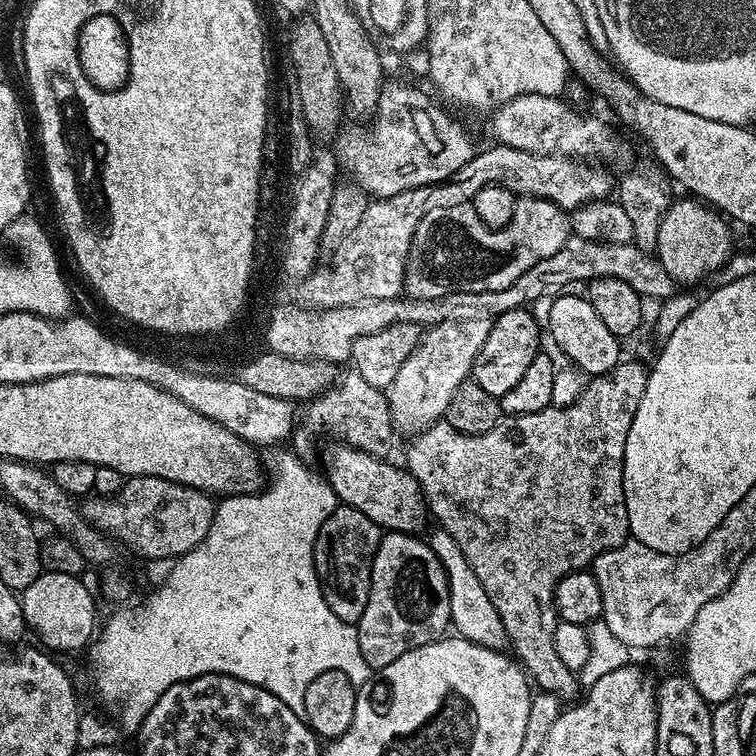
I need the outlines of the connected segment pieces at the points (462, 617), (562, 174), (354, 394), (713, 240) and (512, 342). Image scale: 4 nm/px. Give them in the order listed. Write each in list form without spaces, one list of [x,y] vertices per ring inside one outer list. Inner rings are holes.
[[[435,529],[435,533],[428,538],[428,545],[432,551],[436,562],[440,562],[446,576],[446,590],[448,592],[448,614],[452,622],[452,630],[455,635],[464,640],[472,641],[476,645],[482,645],[484,648],[499,649],[504,643],[507,643],[505,628],[498,618],[497,609],[490,602],[489,596],[482,590],[481,583],[477,576],[470,570],[465,556],[458,550],[457,543],[450,534],[441,529]]]
[[[493,143],[492,148],[488,148],[485,152],[477,151],[471,158],[470,162],[466,162],[472,182],[478,187],[486,186],[487,184],[497,184],[506,190],[510,190],[517,197],[520,196],[537,196],[540,200],[549,200],[552,204],[557,204],[560,210],[571,210],[579,205],[588,204],[591,200],[602,200],[609,195],[608,192],[613,191],[614,180],[611,180],[606,173],[603,172],[603,167],[597,166],[592,162],[585,162],[579,158],[571,156],[555,156],[554,154],[530,154],[526,150],[514,150],[505,144]]]
[[[348,370],[348,373],[331,387],[332,396],[328,396],[324,404],[315,404],[316,416],[320,416],[324,424],[328,424],[328,431],[324,436],[348,444],[351,448],[361,448],[364,452],[383,453],[384,439],[387,438],[390,428],[385,393],[370,386],[370,382],[366,382],[366,378],[362,378],[354,370]]]
[[[687,198],[669,203],[662,224],[658,226],[658,242],[656,243],[655,257],[661,266],[670,274],[670,278],[676,281],[677,285],[696,284],[699,280],[707,281],[713,272],[728,261],[730,253],[733,251],[732,232],[729,221],[721,213],[713,210],[709,205],[696,198]]]
[[[528,310],[502,312],[495,319],[492,329],[486,334],[483,333],[479,341],[470,376],[474,383],[486,390],[486,394],[499,398],[506,394],[506,390],[514,387],[533,356],[537,355],[536,339],[539,338],[540,332],[536,329],[535,318]]]

